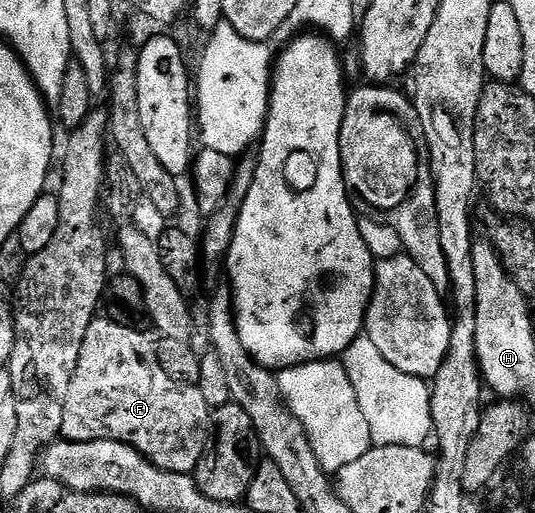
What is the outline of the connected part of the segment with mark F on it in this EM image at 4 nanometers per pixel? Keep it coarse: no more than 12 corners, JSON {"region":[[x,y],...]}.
{"region":[[94,319],[66,441],[122,441],[192,474],[211,437],[196,385],[142,330]]}

